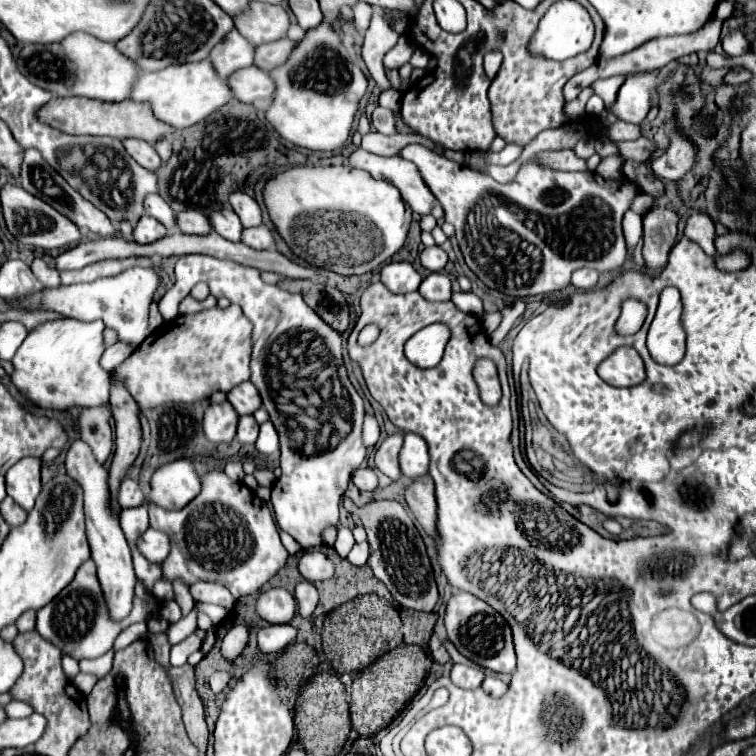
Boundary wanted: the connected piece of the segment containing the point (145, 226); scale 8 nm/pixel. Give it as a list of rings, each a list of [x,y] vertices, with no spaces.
[[[144,215],[144,219],[140,219],[136,223],[134,233],[132,233],[132,239],[136,243],[140,243],[140,245],[148,245],[148,243],[154,243],[154,241],[166,237],[166,235],[168,235],[168,229],[160,221],[156,221],[150,215]]]

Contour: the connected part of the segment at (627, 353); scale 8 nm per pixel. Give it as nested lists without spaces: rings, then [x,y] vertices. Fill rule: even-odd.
[[[624,345],[600,363],[598,375],[614,387],[630,387],[646,379],[646,369],[640,353],[634,347]]]

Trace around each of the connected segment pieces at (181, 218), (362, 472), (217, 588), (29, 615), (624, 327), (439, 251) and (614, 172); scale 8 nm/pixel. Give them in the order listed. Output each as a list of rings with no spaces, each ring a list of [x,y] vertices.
[[[182,211],[176,217],[178,217],[178,229],[186,235],[208,235],[208,233],[212,233],[210,219],[198,211]]]
[[[360,467],[352,475],[352,483],[362,491],[362,493],[372,493],[378,489],[378,475],[370,467]]]
[[[194,583],[190,587],[190,593],[194,597],[194,601],[202,601],[202,603],[216,603],[216,605],[234,605],[236,599],[232,599],[230,591],[218,583]]]
[[[26,611],[26,613],[16,621],[16,627],[18,627],[20,633],[34,631],[34,629],[36,629],[36,613],[34,613],[34,611]]]
[[[626,299],[622,301],[622,313],[616,323],[616,331],[620,335],[632,335],[636,333],[646,319],[646,305],[638,299]]]
[[[434,245],[434,247],[428,247],[420,253],[420,263],[422,267],[426,267],[428,271],[442,271],[448,263],[448,255],[442,247]]]
[[[602,157],[600,165],[596,167],[596,173],[604,179],[620,179],[622,177],[622,163],[624,163],[624,157]]]

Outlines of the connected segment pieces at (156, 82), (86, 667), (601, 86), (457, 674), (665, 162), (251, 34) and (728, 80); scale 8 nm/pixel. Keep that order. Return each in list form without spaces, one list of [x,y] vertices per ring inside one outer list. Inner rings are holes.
[[[204,59],[200,63],[170,65],[160,71],[142,73],[136,81],[136,91],[132,91],[132,99],[152,103],[152,111],[160,121],[176,129],[186,129],[222,109],[232,99],[232,89],[224,79],[218,77],[212,61]]]
[[[110,649],[108,653],[104,653],[104,655],[96,657],[96,659],[82,659],[80,661],[80,671],[92,673],[98,679],[102,679],[112,669],[112,657],[114,657],[114,649]]]
[[[624,75],[608,77],[608,79],[598,79],[596,83],[592,83],[591,87],[595,94],[600,95],[604,99],[604,109],[612,107],[612,101],[616,99],[616,93],[618,93],[622,83],[624,83]]]
[[[454,665],[450,679],[454,685],[462,689],[476,689],[484,681],[484,671],[480,667],[470,667],[470,665]]]
[[[676,127],[670,129],[670,135],[672,135],[672,143],[658,159],[652,161],[652,171],[660,179],[678,181],[686,171],[692,169],[696,149],[684,135],[676,131]]]
[[[252,1],[248,15],[236,19],[236,29],[254,45],[264,45],[286,37],[290,17],[282,5]]]
[[[743,67],[732,68],[724,77],[723,84],[725,85],[740,85],[750,81],[753,75],[750,71],[746,71]]]

